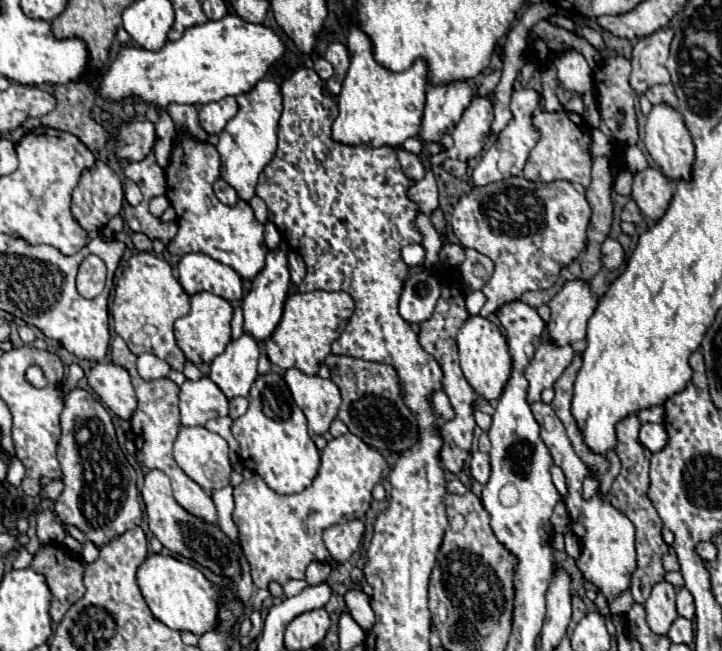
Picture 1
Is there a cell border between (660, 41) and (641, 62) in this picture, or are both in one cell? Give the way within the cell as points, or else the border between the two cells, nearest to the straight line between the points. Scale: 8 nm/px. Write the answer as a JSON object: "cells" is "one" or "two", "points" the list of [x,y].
{"cells":"one","points":[[648,53]]}

